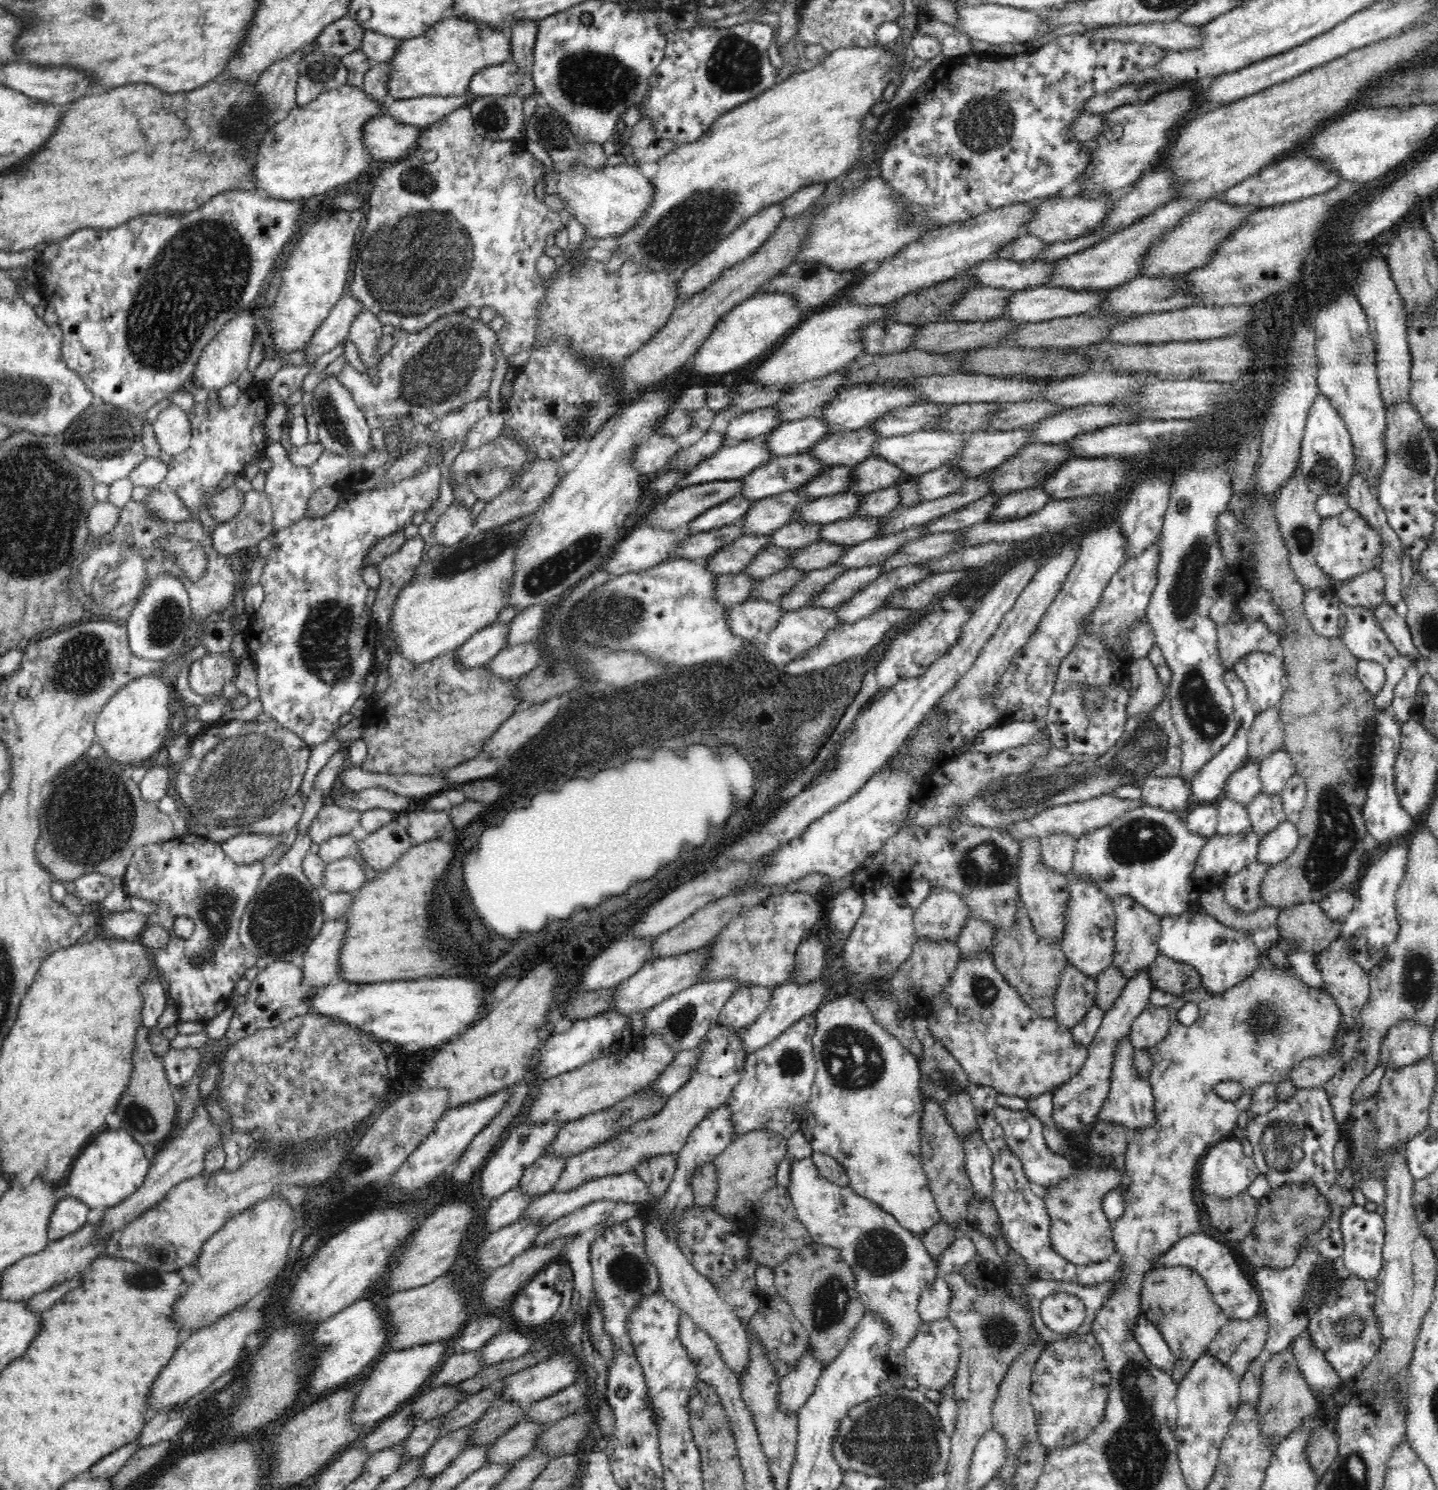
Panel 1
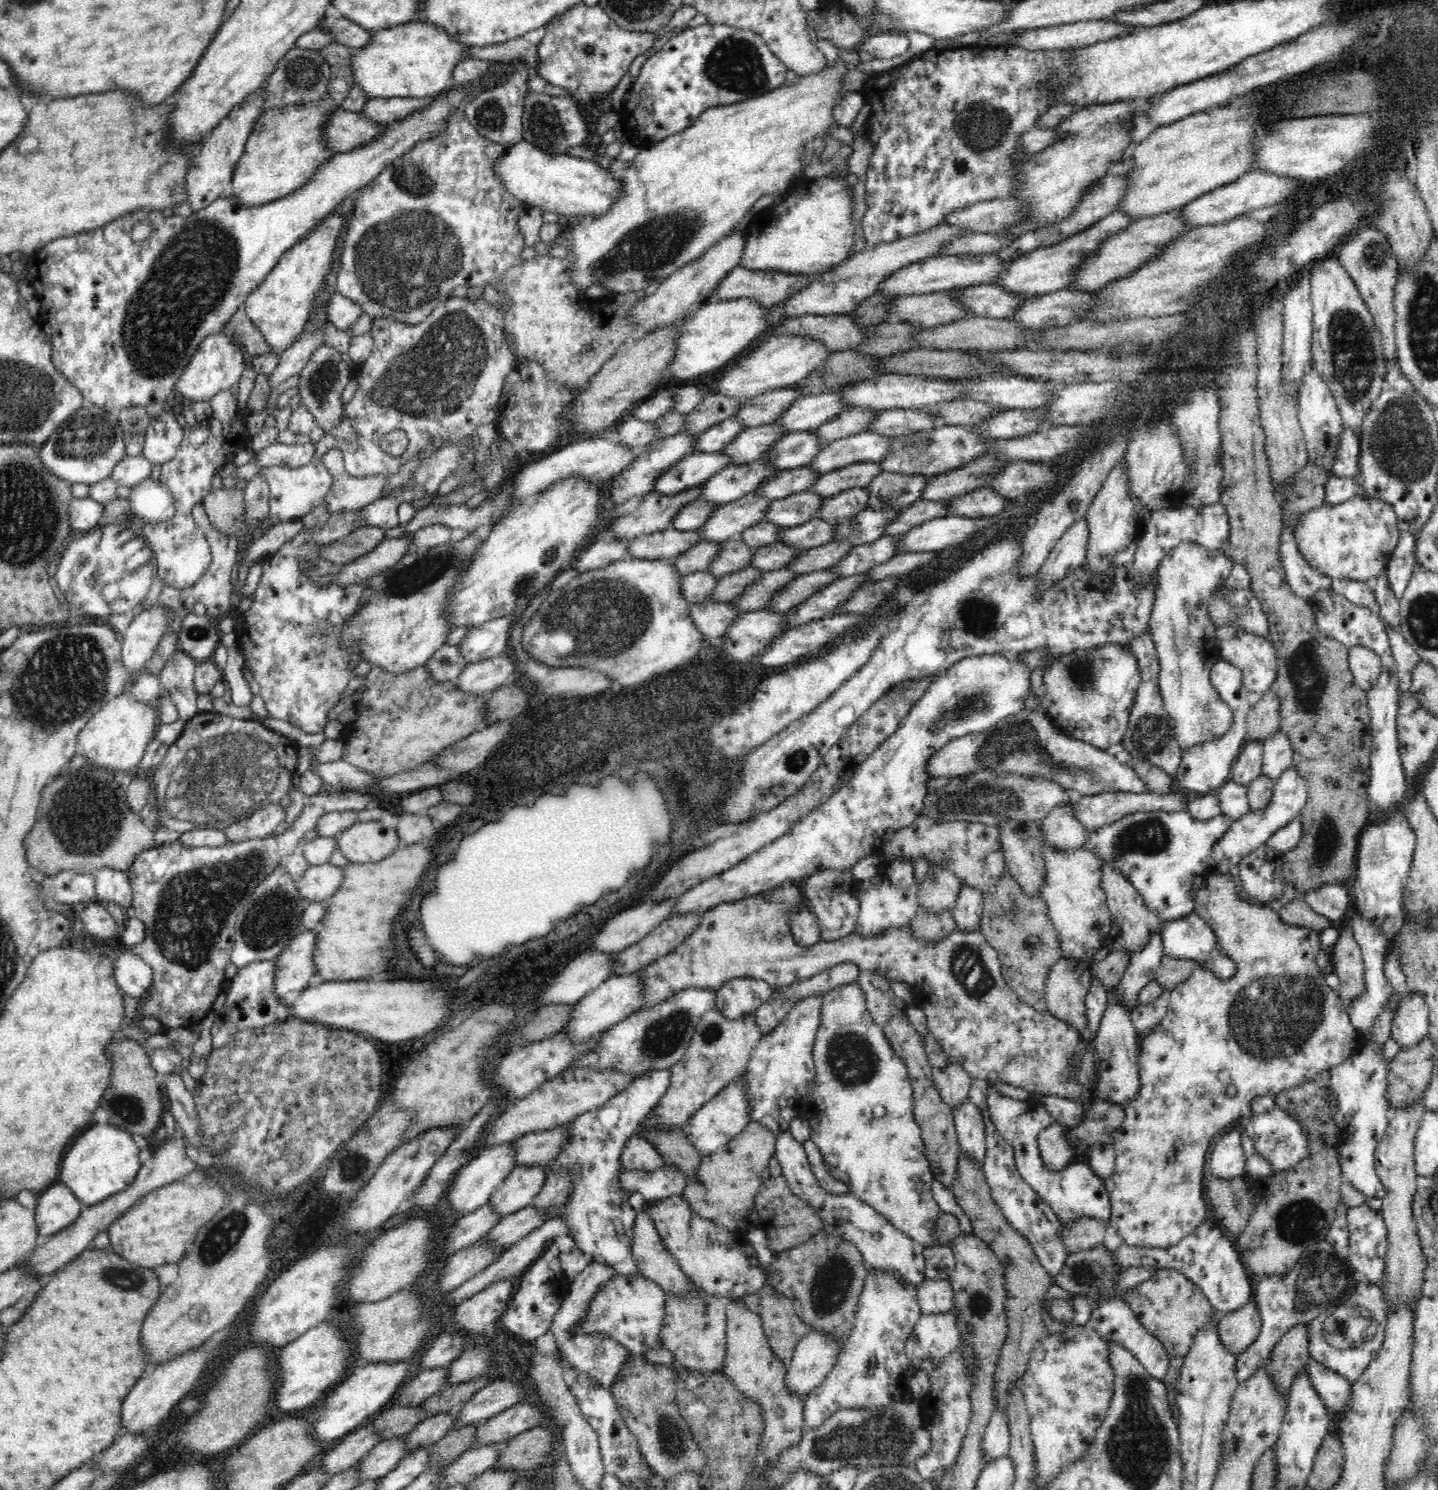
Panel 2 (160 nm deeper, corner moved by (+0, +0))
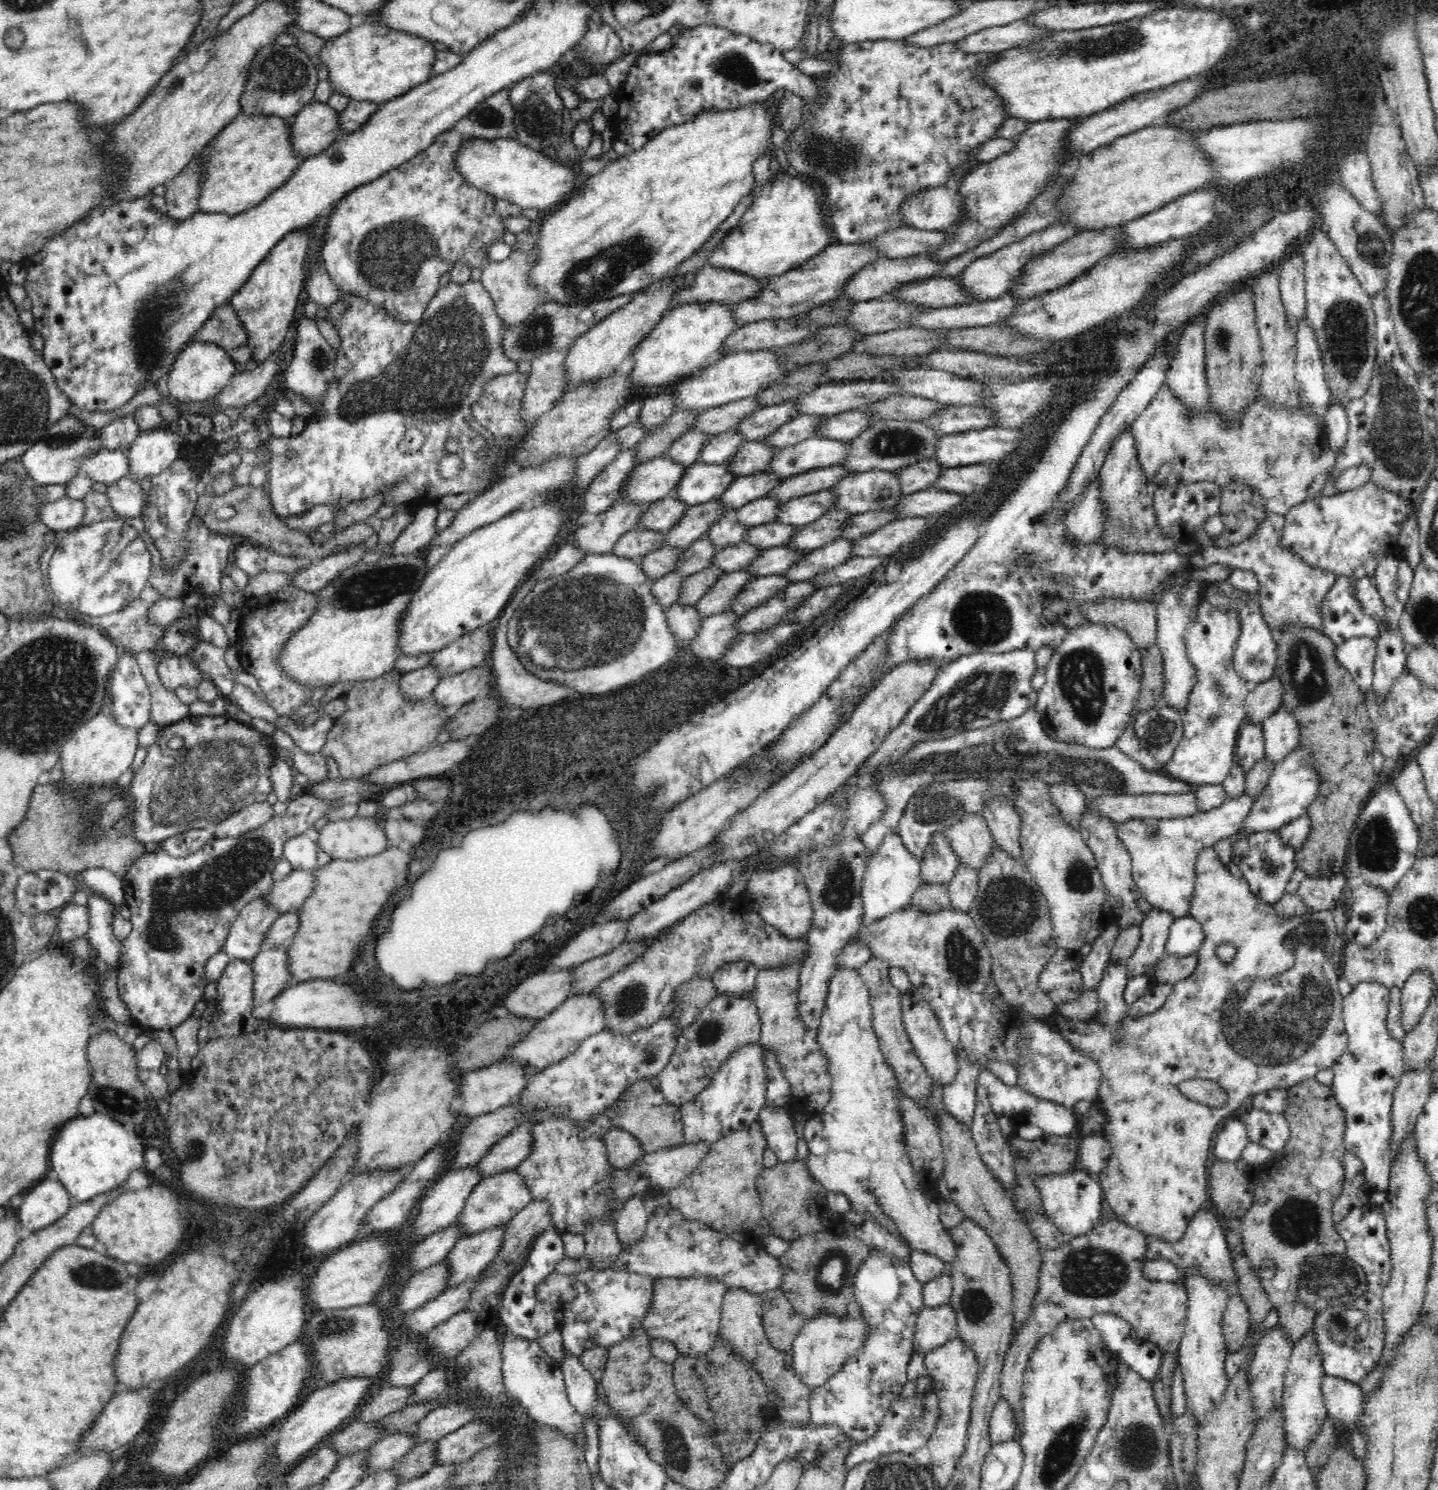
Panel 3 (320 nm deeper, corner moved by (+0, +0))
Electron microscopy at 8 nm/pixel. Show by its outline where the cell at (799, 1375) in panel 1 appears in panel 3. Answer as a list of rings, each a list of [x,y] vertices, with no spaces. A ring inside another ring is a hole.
[[[822,1313],[809,1318],[793,1340],[792,1368],[806,1386],[811,1389],[821,1387],[836,1372],[842,1370],[846,1360],[850,1360],[850,1356],[854,1356],[854,1352],[866,1342],[868,1334],[870,1334],[870,1327],[862,1315],[850,1318]]]

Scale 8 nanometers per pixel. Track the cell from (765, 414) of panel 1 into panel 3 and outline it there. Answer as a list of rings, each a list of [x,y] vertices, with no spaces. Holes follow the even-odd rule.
[[[697,430],[686,431],[674,439],[664,456],[676,464],[689,467],[691,464],[698,462],[700,449],[710,435],[712,434],[704,434]]]

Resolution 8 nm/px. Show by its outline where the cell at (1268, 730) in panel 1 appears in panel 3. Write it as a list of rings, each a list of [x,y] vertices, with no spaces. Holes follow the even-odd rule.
[[[1272,675],[1262,681],[1246,697],[1244,708],[1247,720],[1262,723],[1266,717],[1273,715],[1283,704],[1282,682],[1278,675]]]

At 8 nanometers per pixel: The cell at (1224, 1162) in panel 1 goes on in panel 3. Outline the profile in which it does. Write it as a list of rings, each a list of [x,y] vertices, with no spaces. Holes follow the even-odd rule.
[[[1226,1120],[1214,1137],[1214,1156],[1222,1161],[1234,1162],[1241,1157],[1248,1142],[1249,1134],[1244,1121]]]

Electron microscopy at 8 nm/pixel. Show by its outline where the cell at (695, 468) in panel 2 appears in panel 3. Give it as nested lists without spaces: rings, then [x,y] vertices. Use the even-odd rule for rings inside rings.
[[[666,456],[654,457],[646,463],[639,463],[630,471],[626,482],[624,482],[624,494],[620,503],[650,504],[656,500],[666,498],[672,490],[678,486],[678,482],[684,476],[685,466],[672,462]]]

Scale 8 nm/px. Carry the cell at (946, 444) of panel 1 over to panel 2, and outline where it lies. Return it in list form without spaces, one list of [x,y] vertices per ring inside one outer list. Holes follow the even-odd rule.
[[[864,431],[860,434],[822,443],[809,468],[822,475],[854,462],[878,463],[891,449],[889,437]]]

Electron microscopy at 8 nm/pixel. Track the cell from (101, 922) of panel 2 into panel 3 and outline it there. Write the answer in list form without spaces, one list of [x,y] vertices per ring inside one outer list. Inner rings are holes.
[[[71,902],[56,911],[57,933],[62,942],[68,942],[84,936],[89,929],[87,907]]]

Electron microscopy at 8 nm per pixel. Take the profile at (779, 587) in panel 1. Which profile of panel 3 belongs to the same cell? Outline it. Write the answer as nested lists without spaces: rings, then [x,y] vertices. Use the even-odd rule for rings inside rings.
[[[713,564],[692,575],[685,576],[682,578],[680,594],[676,602],[682,605],[695,606],[722,573],[725,573],[725,571]]]

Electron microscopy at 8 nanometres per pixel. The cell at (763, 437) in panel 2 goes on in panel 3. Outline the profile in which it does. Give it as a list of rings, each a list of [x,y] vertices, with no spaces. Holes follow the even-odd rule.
[[[729,430],[717,435],[710,435],[700,449],[698,462],[720,464],[730,460],[738,447],[746,441],[737,430]]]

